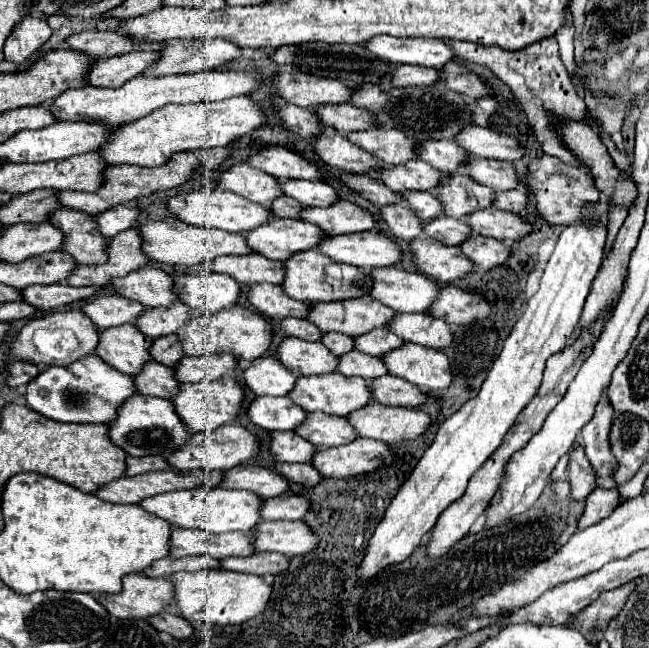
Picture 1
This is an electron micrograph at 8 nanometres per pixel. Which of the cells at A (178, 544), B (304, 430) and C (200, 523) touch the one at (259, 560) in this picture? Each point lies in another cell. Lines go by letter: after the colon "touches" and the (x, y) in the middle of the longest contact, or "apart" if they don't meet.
A: touches (236, 555)
B: apart
C: apart

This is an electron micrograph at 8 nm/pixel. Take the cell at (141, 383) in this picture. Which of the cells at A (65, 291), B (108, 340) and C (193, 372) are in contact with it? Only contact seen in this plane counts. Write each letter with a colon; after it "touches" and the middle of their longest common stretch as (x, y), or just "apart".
A: apart
B: touches (141, 366)
C: touches (173, 376)

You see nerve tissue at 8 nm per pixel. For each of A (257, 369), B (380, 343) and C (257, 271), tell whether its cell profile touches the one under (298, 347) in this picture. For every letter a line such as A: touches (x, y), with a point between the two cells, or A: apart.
A: touches (285, 366)
B: apart
C: apart

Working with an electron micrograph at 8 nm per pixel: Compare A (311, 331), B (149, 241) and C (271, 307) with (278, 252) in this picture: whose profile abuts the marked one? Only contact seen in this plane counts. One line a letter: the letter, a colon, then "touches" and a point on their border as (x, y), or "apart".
A: apart
B: touches (246, 242)
C: apart

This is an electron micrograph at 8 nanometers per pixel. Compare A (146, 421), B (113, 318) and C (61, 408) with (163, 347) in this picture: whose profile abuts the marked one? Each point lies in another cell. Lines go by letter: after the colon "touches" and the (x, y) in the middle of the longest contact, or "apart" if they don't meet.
A: apart
B: apart
C: apart

